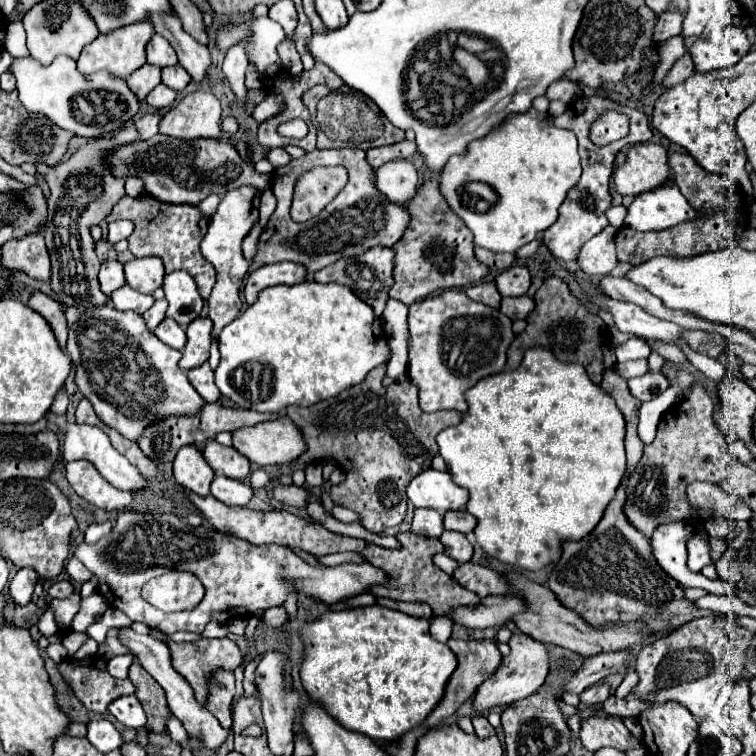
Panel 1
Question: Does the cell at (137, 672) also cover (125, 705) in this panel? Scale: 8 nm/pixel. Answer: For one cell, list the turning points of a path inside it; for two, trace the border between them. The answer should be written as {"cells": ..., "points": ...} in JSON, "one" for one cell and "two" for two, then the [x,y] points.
{"cells":"two","points":[[135,694],[138,697],[138,700],[140,700],[140,702],[142,703],[144,712],[147,716],[147,722],[144,728]]}

